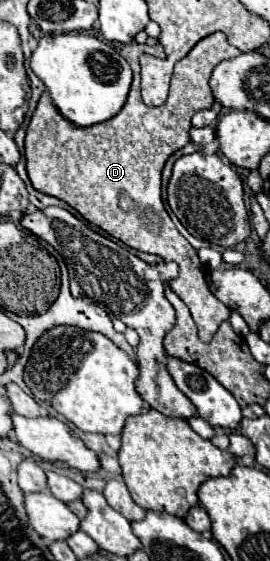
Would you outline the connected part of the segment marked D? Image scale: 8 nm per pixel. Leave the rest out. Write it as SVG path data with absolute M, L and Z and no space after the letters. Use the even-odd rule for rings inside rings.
M214 32L202 38L182 60L176 62L170 94L164 106L148 108L140 98L140 56L154 54L165 58L160 44L148 46L130 42L124 44L120 54L134 70L132 88L124 108L106 122L94 126L76 126L66 120L50 94L44 92L30 120L26 134L26 168L32 186L44 194L56 196L78 210L88 222L96 224L110 236L140 250L158 254L164 260L174 260L180 266L180 276L170 282L170 288L186 302L190 314L198 326L202 342L210 342L220 322L230 318L230 308L216 300L204 280L204 266L198 260L196 250L174 228L162 198L160 198L160 174L172 152L190 142L192 116L198 110L210 108L214 102L210 88L210 74L216 64L240 54L238 48L226 42L222 32Z

